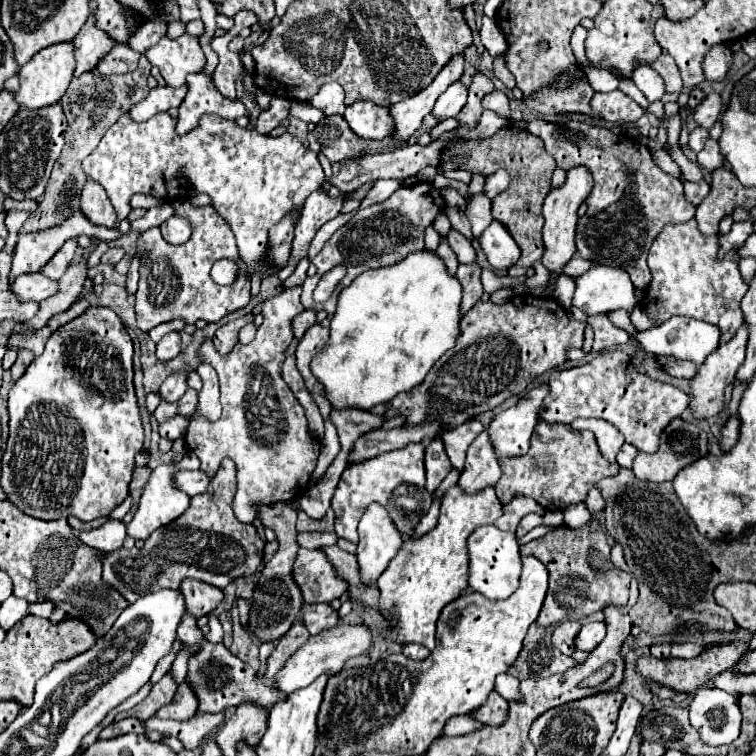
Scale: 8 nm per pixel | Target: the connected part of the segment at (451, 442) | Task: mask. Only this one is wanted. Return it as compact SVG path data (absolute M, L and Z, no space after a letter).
M470 420L470 422L466 422L466 426L458 426L458 430L450 430L450 434L442 434L446 454L458 472L464 470L466 450L482 430L484 430L484 426L478 420Z

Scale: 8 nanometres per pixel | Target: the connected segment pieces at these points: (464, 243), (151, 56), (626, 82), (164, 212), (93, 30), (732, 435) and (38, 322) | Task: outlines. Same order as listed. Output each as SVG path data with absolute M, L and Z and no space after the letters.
M450 230L450 234L446 236L446 240L448 240L450 248L454 250L454 254L456 254L456 258L458 258L460 264L472 264L476 260L476 252L474 252L470 240L464 238L460 232Z
M182 34L180 38L162 38L158 44L146 50L146 60L156 66L168 86L180 88L186 84L186 76L200 72L206 64L204 52L196 36Z
M631 78L620 80L618 88L639 104L643 109L648 109L650 103L646 100L644 94L638 90Z
M164 203L160 207L150 208L146 214L131 223L132 231L144 232L152 227L159 227L164 221L174 215L174 210L169 203Z
M90 14L90 18L86 20L86 26L82 26L82 30L74 36L72 44L74 44L74 56L76 56L74 76L80 76L84 72L94 70L98 62L114 48L116 42L114 38L102 34L102 30L94 26L94 14Z
M730 416L726 420L726 424L722 426L722 438L718 440L722 452L730 452L732 446L738 442L738 426L740 424L738 424L738 418L736 416Z
M92 238L92 246L84 248L84 254L80 260L74 260L66 272L62 274L62 278L58 280L58 290L52 298L46 298L40 302L40 310L34 318L30 318L28 322L22 322L22 324L14 324L12 332L10 334L26 334L26 332L34 332L34 330L40 330L42 326L46 326L46 322L62 312L62 310L68 310L76 298L82 294L84 290L84 280L88 278L88 256L96 250L96 246L100 244L100 240Z

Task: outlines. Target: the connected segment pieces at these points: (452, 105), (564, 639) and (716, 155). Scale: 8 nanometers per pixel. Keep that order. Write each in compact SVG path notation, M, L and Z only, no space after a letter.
M454 82L436 102L434 110L432 110L432 116L436 120L448 120L448 118L454 118L462 106L466 104L466 96L468 96L468 88L460 82Z
M566 620L562 624L556 626L556 630L552 632L552 644L566 656L572 656L574 652L574 638L580 630L580 622L578 620Z
M706 140L706 146L700 150L700 154L696 158L698 158L698 166L702 166L706 170L714 170L714 168L722 166L722 162L724 162L716 140Z

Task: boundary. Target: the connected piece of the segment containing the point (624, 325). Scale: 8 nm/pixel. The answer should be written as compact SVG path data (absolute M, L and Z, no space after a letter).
M616 310L616 312L608 314L608 318L610 318L610 322L612 322L614 326L618 326L618 328L626 330L626 332L628 332L630 336L632 336L632 334L636 334L636 328L632 326L632 322L630 322L630 316L628 316L628 312L624 312L624 310Z

